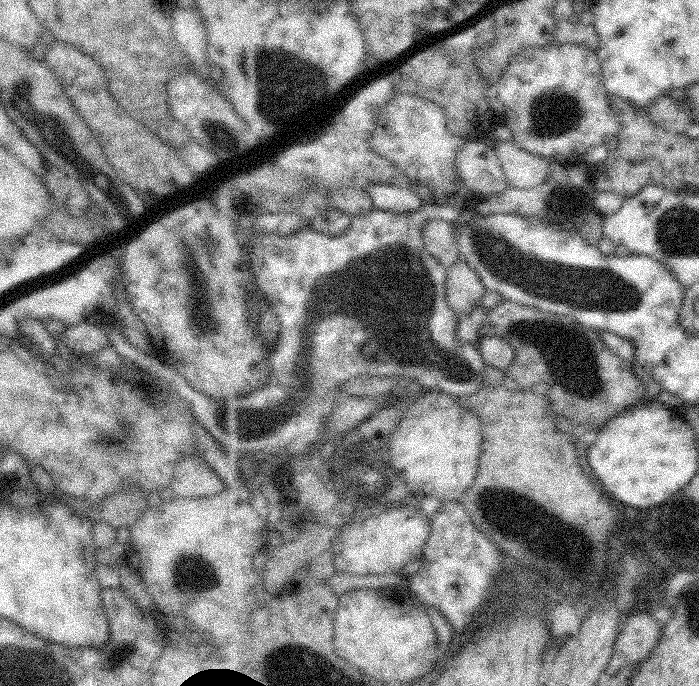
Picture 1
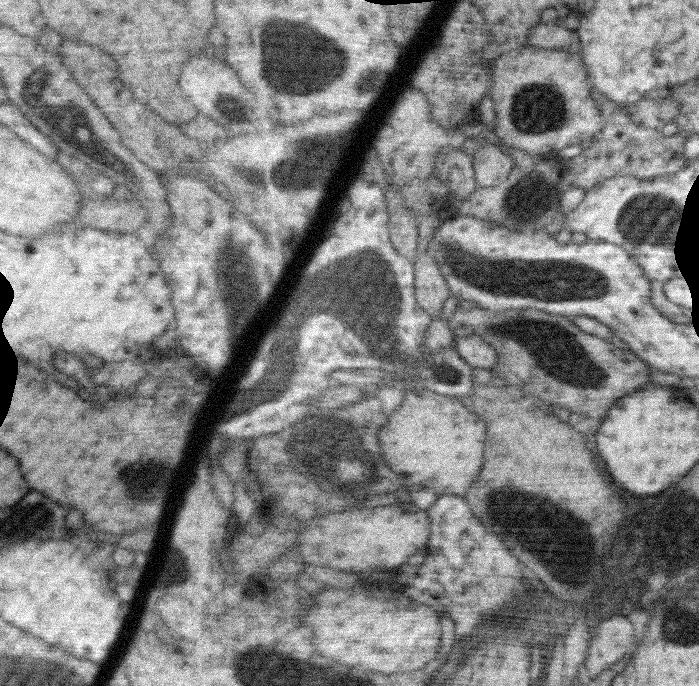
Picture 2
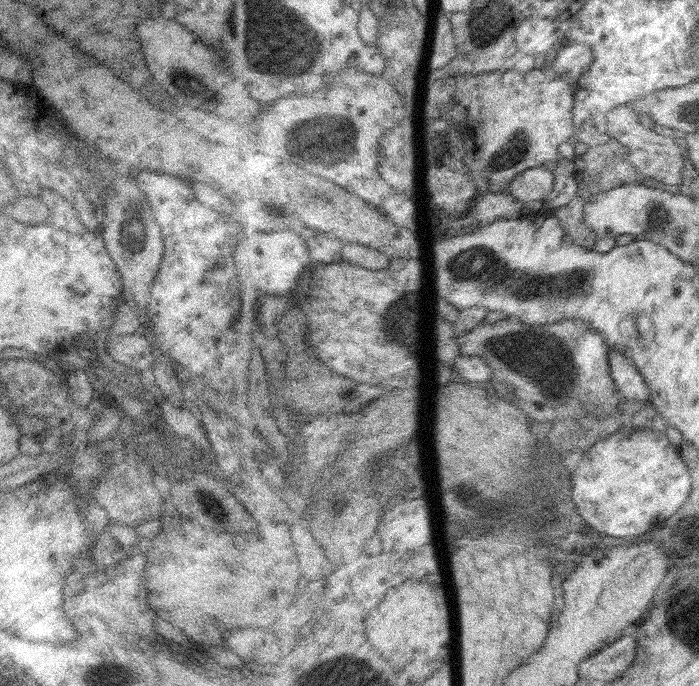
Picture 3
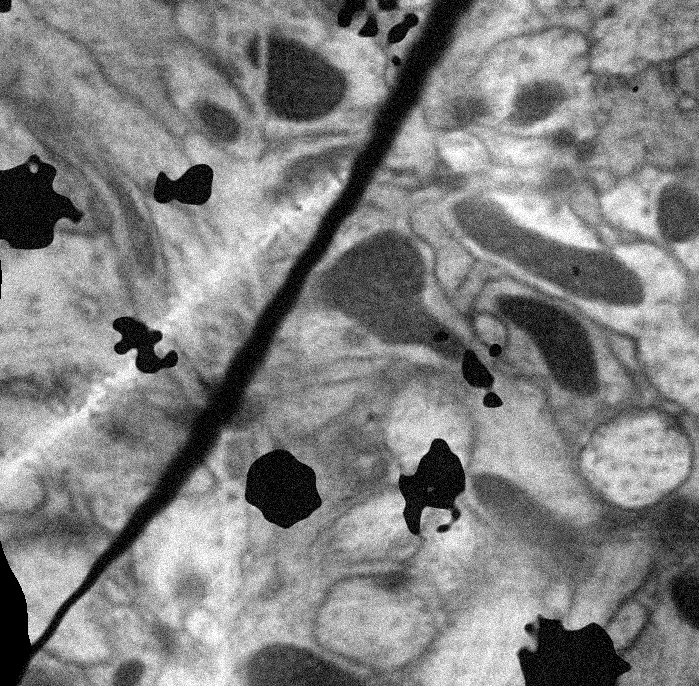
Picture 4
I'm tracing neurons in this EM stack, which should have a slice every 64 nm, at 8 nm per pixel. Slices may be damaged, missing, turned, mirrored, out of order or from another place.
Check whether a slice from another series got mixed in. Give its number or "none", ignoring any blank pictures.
none

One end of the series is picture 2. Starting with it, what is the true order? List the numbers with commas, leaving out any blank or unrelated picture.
2, 1, 4, 3

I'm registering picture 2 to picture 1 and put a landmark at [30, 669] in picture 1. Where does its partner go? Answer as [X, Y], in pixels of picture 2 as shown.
[51, 681]

